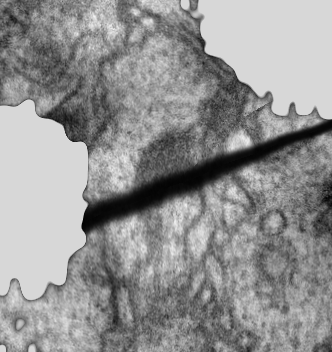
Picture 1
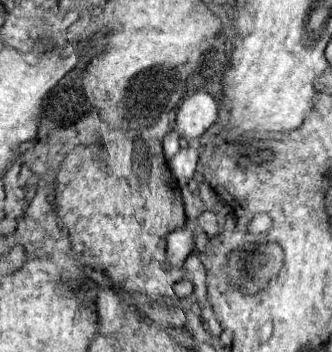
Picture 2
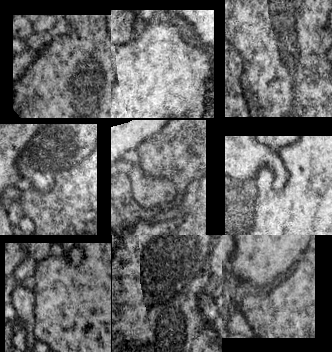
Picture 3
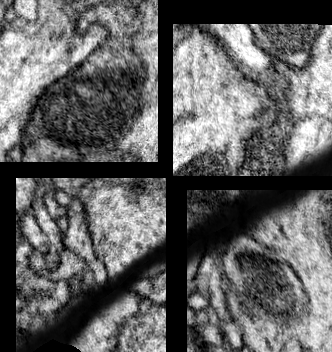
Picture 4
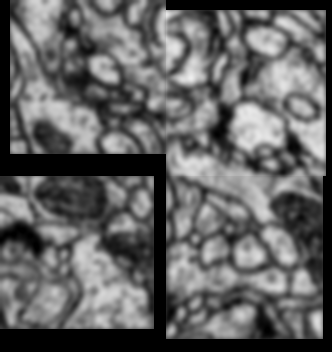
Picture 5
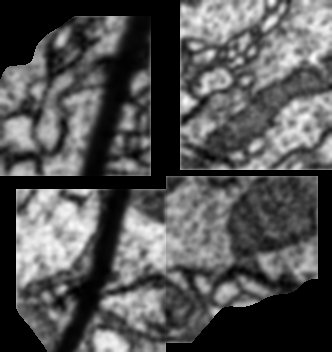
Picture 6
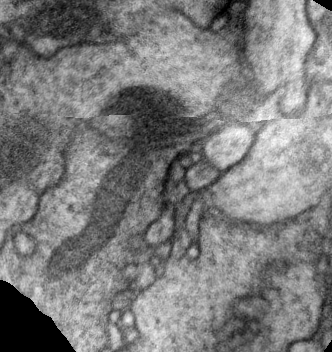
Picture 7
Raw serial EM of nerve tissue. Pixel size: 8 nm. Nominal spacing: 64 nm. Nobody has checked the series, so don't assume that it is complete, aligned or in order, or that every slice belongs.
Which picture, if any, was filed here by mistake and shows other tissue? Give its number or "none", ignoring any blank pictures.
5

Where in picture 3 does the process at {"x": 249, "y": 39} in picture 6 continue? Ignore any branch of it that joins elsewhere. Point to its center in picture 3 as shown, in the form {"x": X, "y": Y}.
{"x": 23, "y": 299}

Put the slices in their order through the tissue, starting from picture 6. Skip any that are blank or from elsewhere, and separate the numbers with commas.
6, 7, 3, 1, 2, 4

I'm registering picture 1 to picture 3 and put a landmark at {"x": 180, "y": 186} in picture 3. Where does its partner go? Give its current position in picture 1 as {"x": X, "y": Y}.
{"x": 68, "y": 52}

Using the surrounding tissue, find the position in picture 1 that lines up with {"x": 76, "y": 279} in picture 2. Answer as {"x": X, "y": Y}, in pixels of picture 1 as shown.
{"x": 87, "y": 263}

